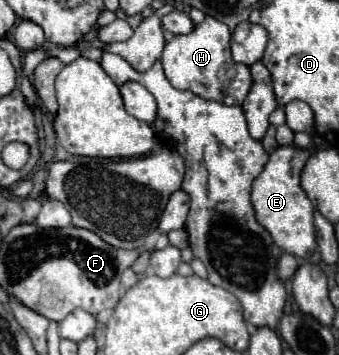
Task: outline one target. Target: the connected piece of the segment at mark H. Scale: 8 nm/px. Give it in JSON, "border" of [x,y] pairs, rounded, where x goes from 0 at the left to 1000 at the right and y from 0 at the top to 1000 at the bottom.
{"border":[[[605,45],[599,62],[575,68],[569,90],[528,96],[504,118],[487,124],[475,175],[493,208],[493,225],[528,248],[558,254],[605,282],[634,282],[670,299],[705,299],[729,276],[740,254],[740,197],[729,180],[693,180],[676,141],[681,90],[670,68],[634,56],[628,45]]]}

